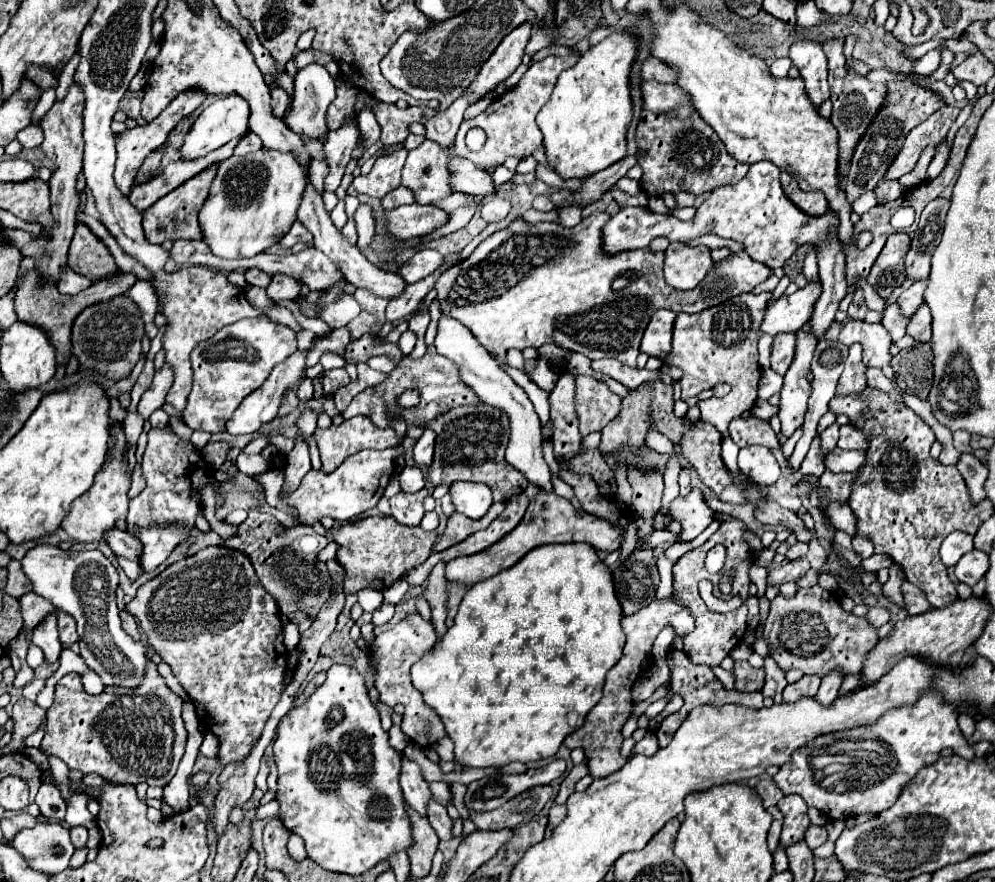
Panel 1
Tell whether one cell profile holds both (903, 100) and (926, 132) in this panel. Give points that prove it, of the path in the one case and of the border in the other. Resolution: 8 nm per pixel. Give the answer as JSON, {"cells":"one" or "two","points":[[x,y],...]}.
{"cells":"two","points":[[883,179],[889,165],[901,150],[909,131],[923,123],[923,121],[926,121],[933,113],[936,113],[946,104]]}

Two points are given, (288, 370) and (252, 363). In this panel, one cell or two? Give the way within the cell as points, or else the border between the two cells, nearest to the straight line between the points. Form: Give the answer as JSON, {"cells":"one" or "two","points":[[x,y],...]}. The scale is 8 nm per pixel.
{"cells":"two","points":[[226,431],[227,421],[233,416],[237,407],[265,383],[271,371],[278,364],[286,361],[293,353],[298,352]]}

